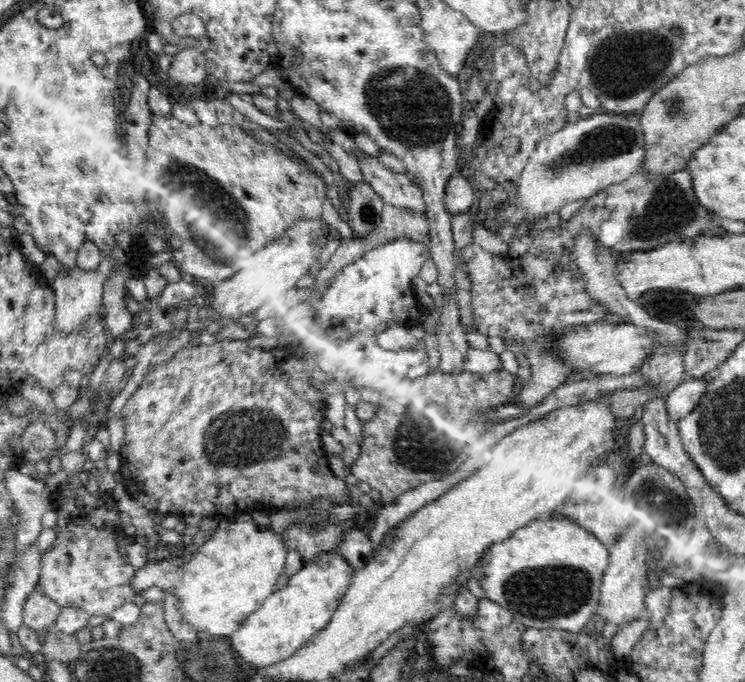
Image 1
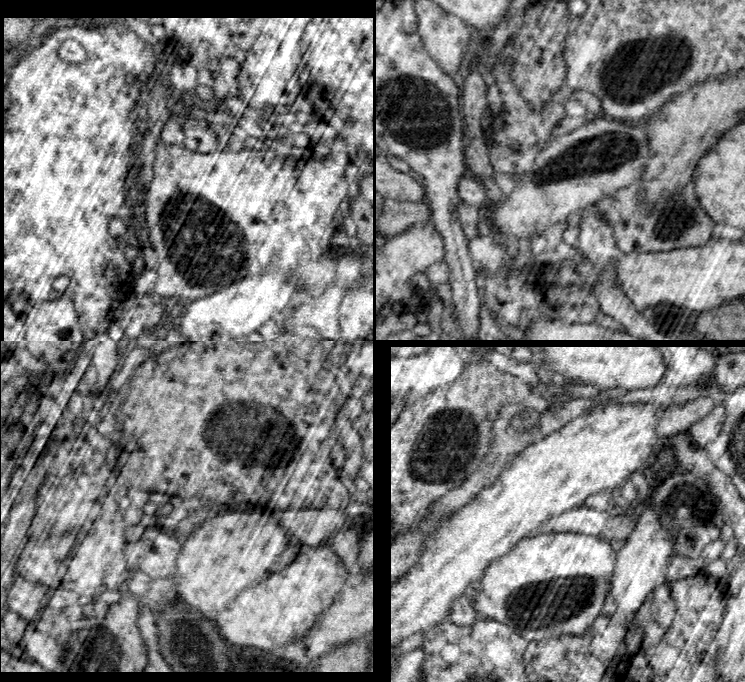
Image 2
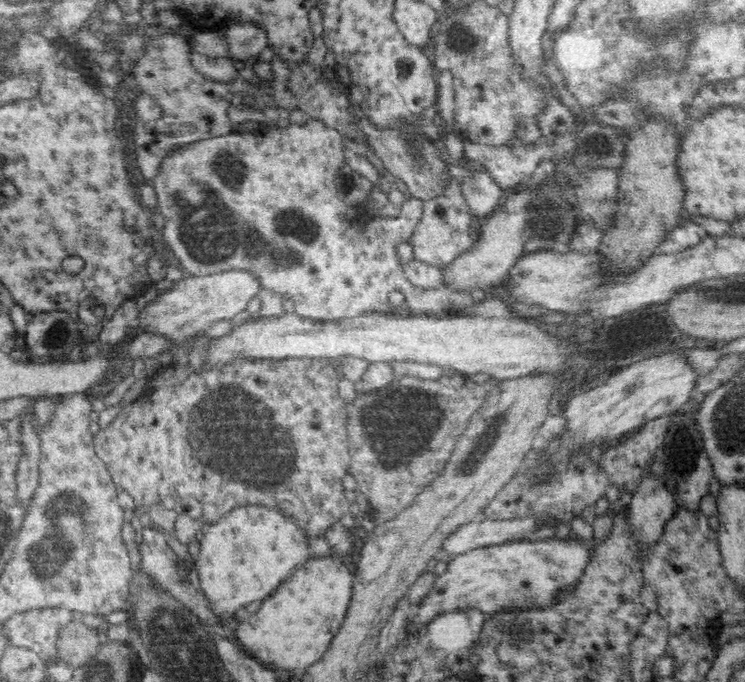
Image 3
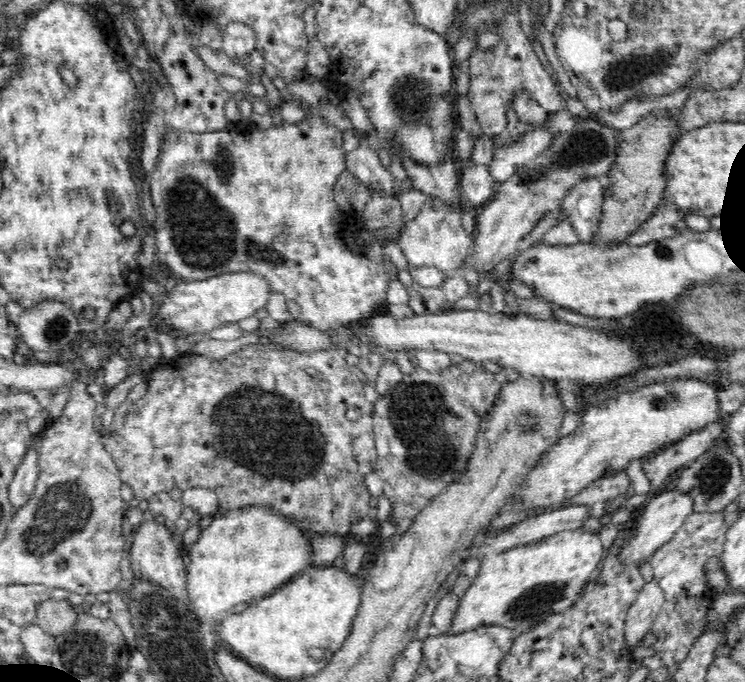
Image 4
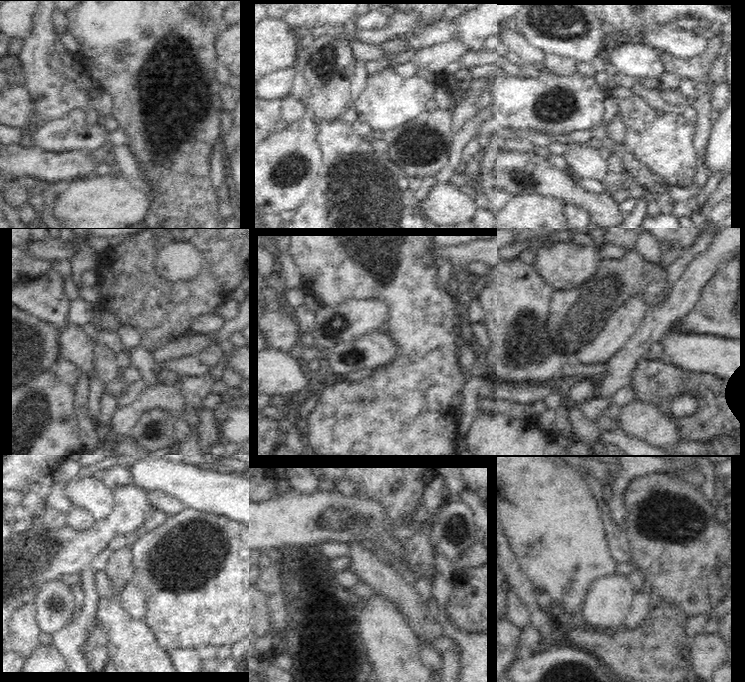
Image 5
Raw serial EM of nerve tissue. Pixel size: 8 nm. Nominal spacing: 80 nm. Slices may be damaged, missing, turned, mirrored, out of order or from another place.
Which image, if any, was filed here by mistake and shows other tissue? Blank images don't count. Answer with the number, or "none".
5

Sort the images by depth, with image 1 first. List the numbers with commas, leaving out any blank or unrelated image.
1, 2, 4, 3

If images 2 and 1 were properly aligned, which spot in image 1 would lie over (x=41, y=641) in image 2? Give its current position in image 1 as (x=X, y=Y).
(x=56, y=664)

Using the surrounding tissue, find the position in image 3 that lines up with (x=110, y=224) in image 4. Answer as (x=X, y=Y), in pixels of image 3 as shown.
(x=112, y=226)

